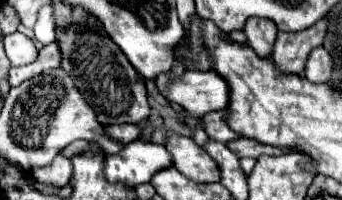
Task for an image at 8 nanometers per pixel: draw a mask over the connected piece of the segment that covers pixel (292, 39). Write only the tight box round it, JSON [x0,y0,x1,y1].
[272,20,326,76]

